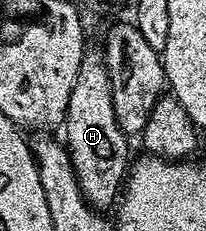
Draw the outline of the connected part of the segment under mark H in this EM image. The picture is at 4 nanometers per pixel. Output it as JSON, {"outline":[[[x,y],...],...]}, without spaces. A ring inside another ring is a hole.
{"outline":[[[87,53],[79,65],[79,77],[75,77],[75,89],[71,89],[71,101],[67,101],[63,142],[69,150],[71,165],[79,181],[79,189],[85,200],[97,211],[108,212],[118,202],[131,166],[131,150],[128,135],[115,117],[115,105],[111,101],[111,81],[100,54]]]}

